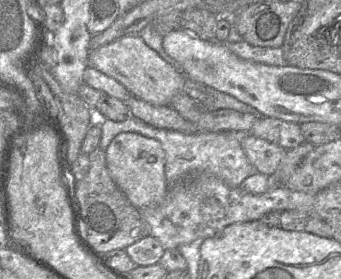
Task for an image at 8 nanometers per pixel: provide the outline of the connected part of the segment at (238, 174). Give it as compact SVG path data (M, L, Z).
M132 116L124 121L99 119L101 139L99 147L106 150L111 140L121 132L134 132L159 141L165 151L165 176L167 190L172 183L189 175L212 174L231 188L240 187L241 183L256 172L243 151L241 134L234 131L195 132L185 134L174 130L152 127Z

